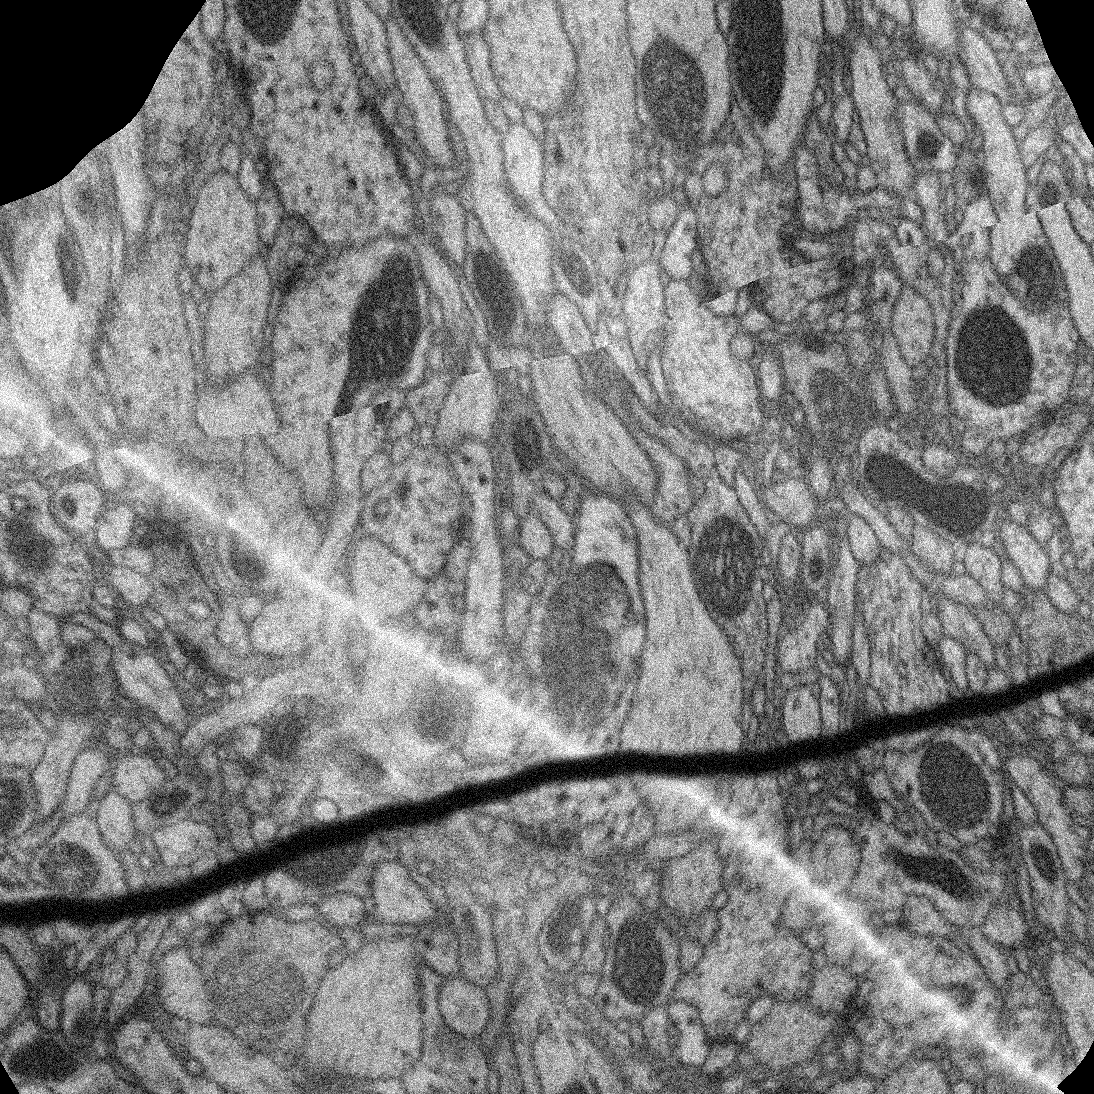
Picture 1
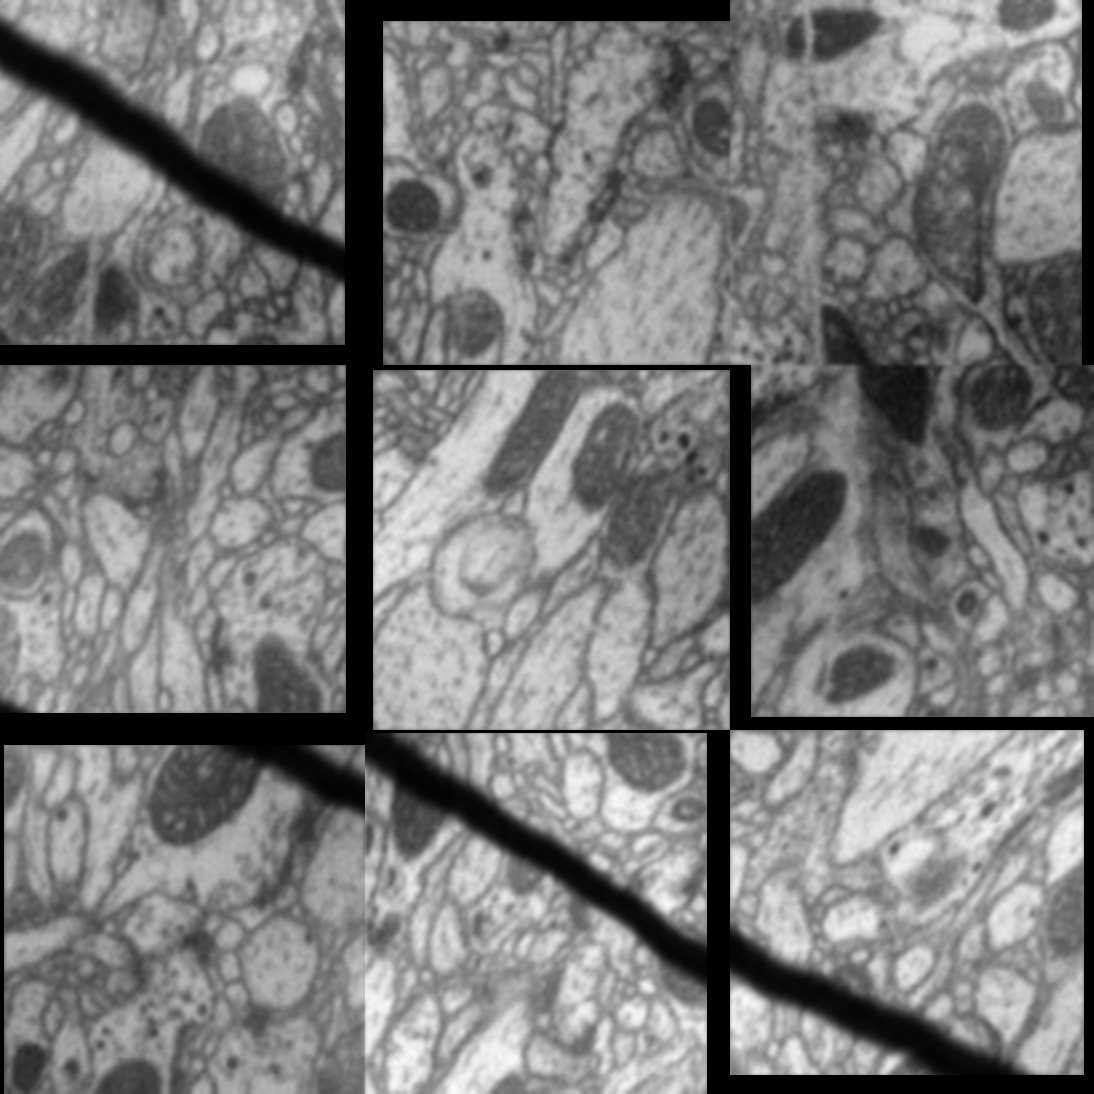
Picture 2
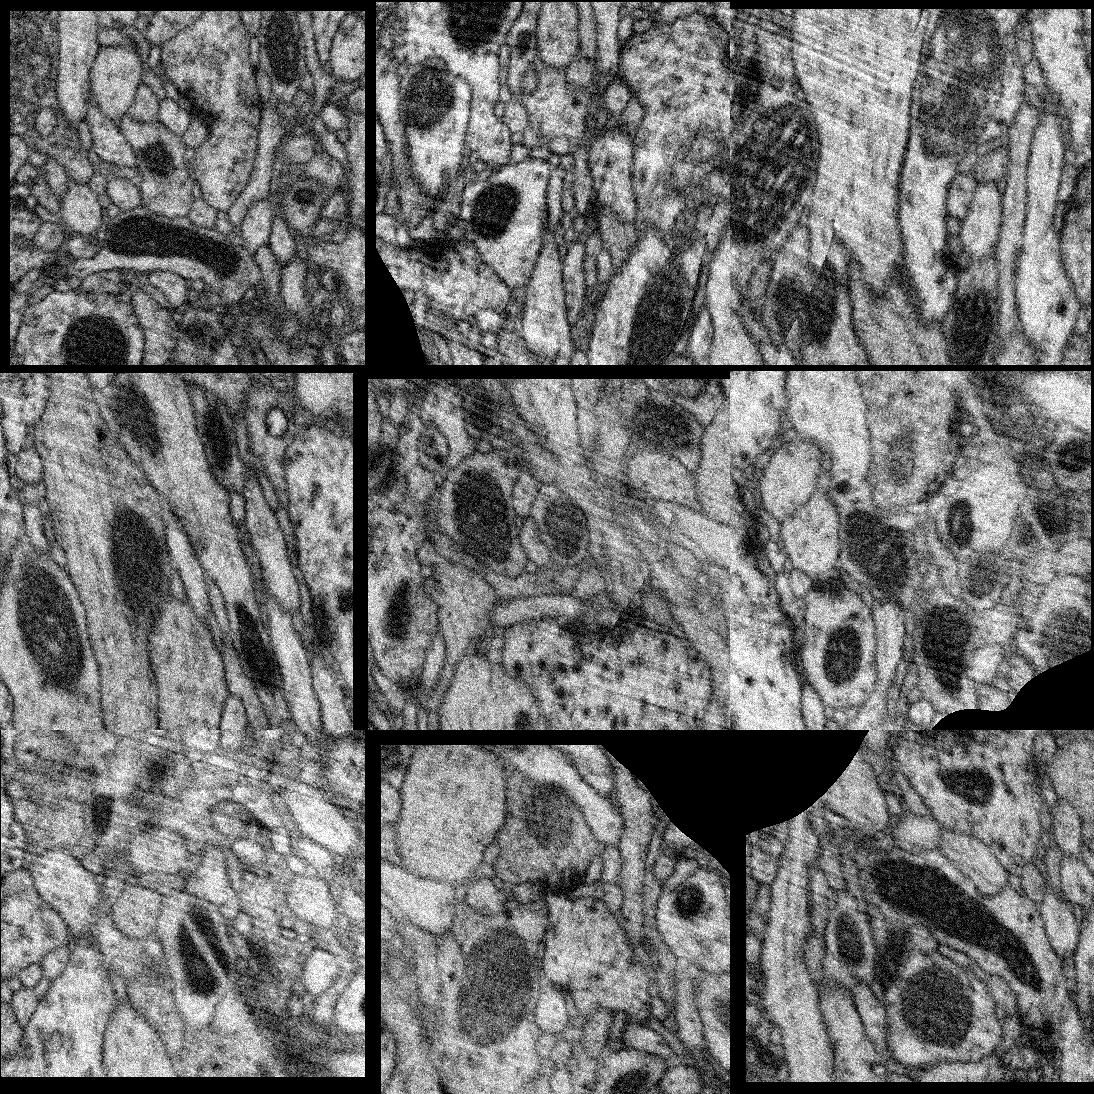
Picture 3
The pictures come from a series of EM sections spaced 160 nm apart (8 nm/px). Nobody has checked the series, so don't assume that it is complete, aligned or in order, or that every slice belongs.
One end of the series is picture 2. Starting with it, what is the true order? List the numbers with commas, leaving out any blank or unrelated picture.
2, 1, 3

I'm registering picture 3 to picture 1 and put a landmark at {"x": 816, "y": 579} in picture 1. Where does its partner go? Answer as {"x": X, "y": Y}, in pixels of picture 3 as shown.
{"x": 317, "y": 177}

